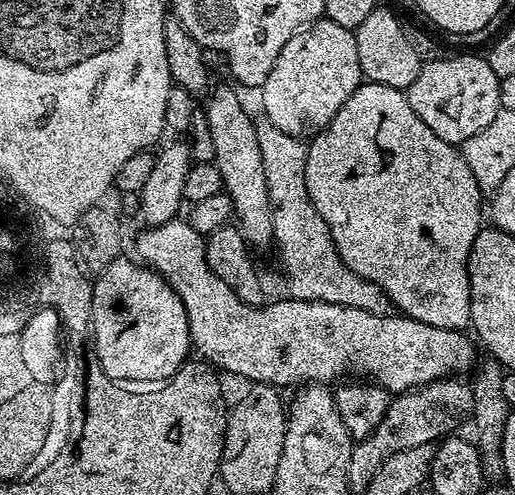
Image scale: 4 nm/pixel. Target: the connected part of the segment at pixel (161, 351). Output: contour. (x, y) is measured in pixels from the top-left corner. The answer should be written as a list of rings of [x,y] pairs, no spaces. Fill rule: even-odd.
[[[119,257],[115,263],[105,267],[92,283],[92,346],[98,354],[95,355],[96,362],[104,369],[104,373],[108,373],[110,379],[125,381],[130,385],[158,385],[175,375],[191,354],[188,313],[184,309],[184,301],[180,301],[172,285],[164,282],[157,271],[150,270],[133,258],[126,258]]]

